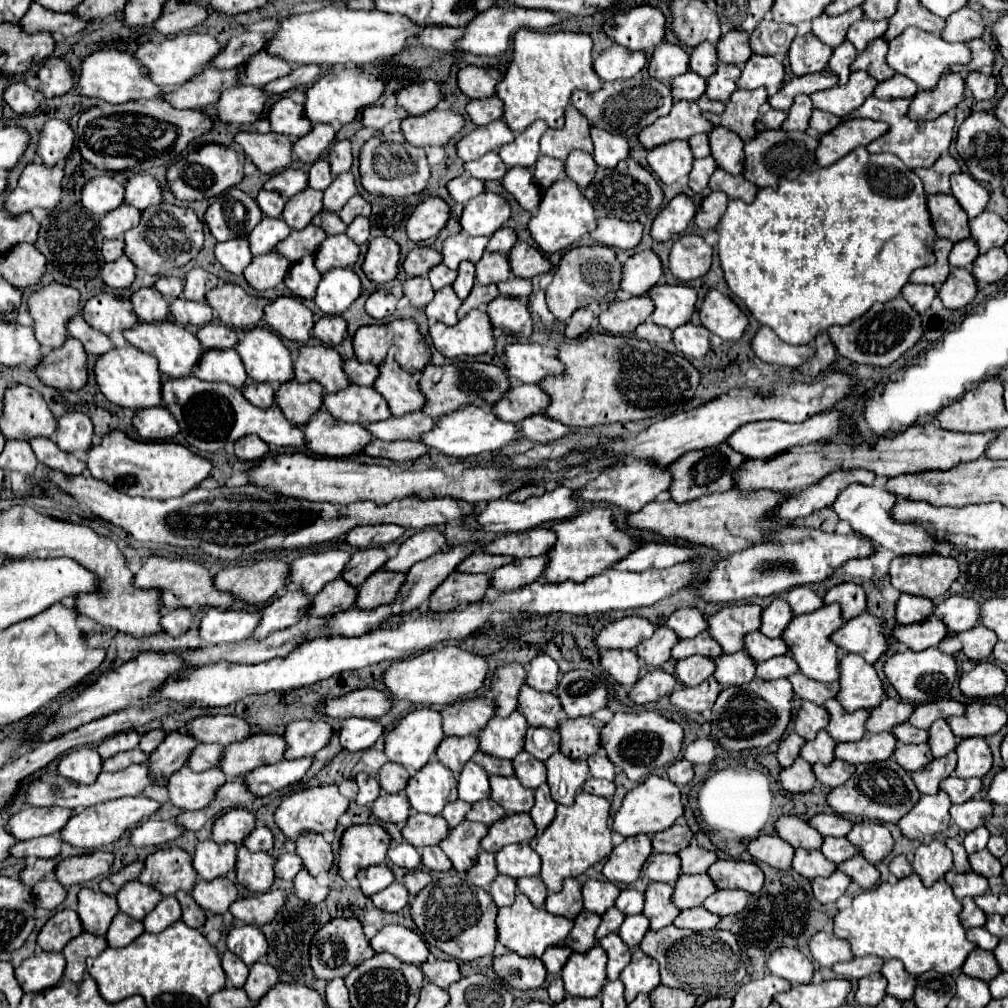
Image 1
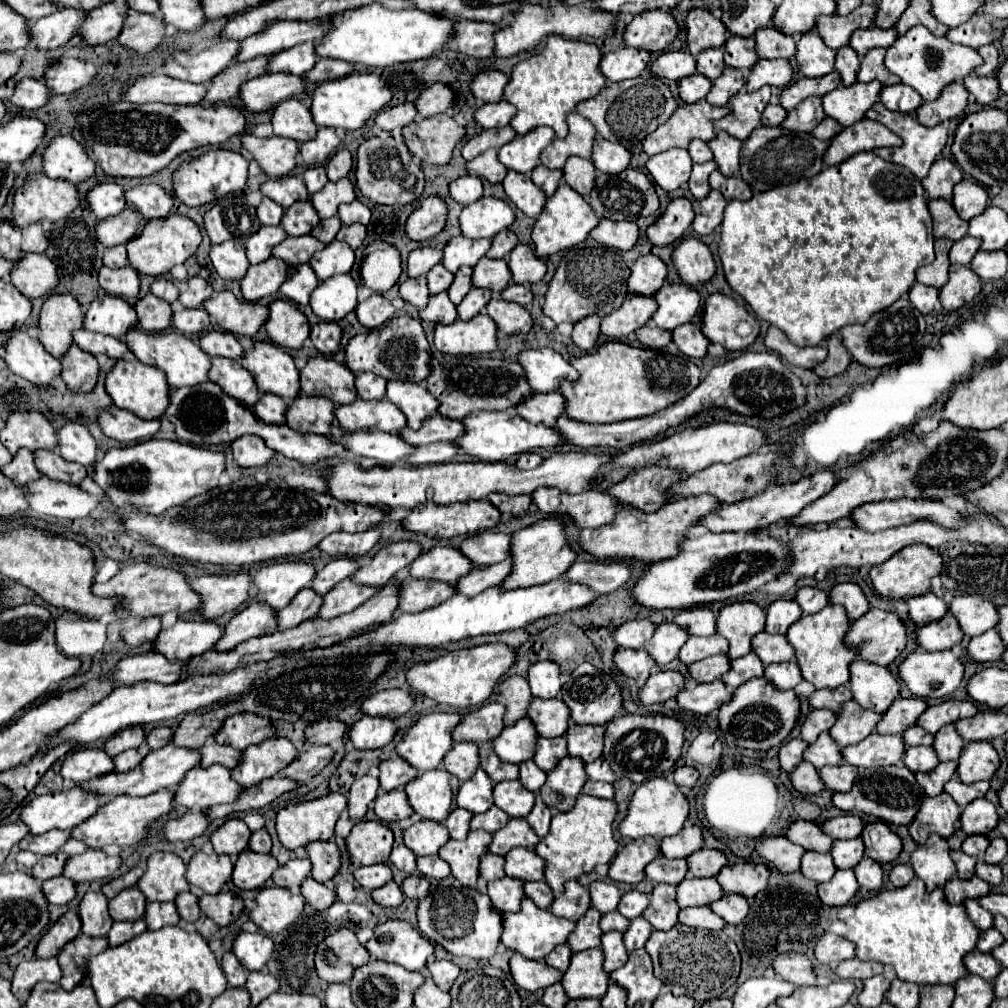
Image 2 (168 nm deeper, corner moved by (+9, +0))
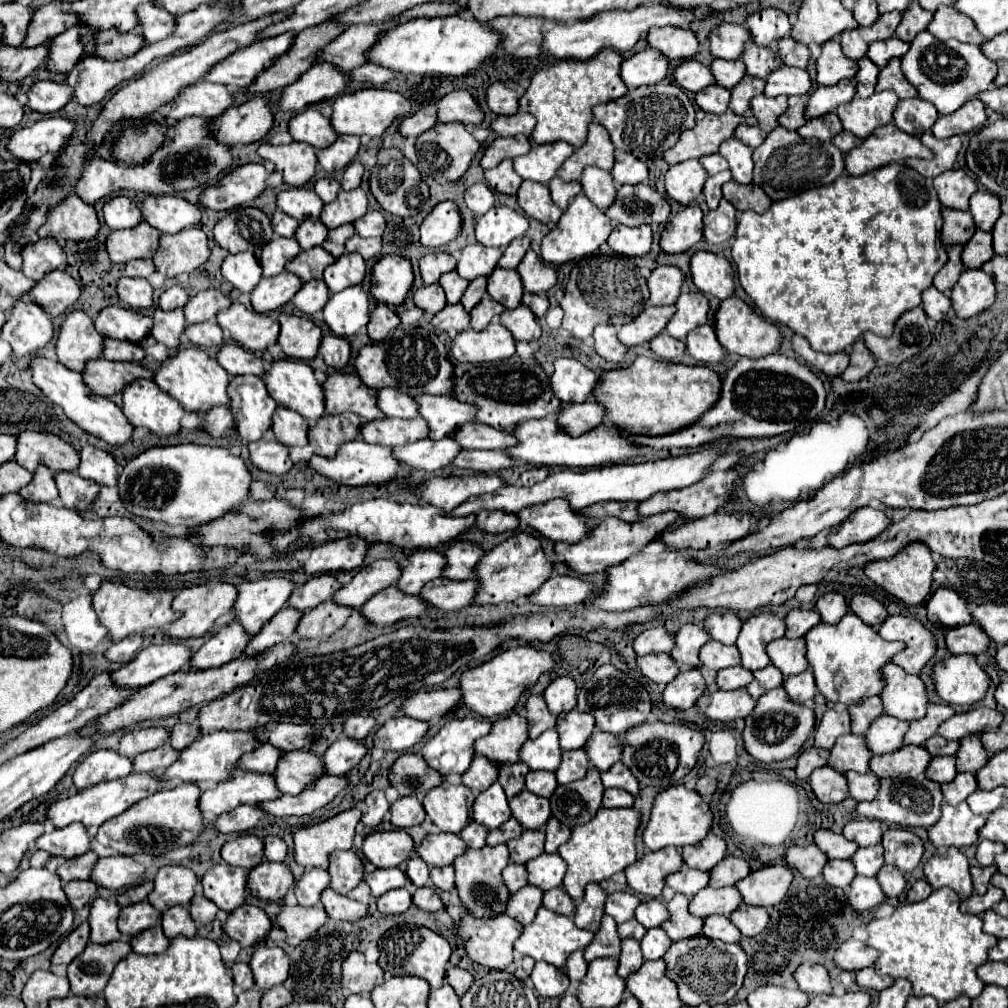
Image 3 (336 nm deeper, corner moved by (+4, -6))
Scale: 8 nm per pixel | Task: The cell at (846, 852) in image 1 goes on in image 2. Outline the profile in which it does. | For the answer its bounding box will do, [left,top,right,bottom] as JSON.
[829,838,863,868]

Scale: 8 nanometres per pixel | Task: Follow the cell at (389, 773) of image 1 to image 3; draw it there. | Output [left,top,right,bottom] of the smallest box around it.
[390,754,444,800]

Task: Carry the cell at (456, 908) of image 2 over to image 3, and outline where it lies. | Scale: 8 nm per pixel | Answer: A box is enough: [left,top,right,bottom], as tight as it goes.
[458,912,524,968]

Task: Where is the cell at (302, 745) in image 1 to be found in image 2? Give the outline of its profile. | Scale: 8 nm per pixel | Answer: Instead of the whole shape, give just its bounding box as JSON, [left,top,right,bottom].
[305,720,345,746]

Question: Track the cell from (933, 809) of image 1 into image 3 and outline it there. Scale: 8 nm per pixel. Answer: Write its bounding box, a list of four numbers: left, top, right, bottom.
[928,802,986,848]

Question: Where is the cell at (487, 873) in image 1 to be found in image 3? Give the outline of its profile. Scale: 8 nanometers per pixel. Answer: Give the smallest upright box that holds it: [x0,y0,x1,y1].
[504,864,528,892]

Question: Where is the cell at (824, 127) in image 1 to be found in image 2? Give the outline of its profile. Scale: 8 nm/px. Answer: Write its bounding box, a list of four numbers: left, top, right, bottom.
[813,116,843,140]

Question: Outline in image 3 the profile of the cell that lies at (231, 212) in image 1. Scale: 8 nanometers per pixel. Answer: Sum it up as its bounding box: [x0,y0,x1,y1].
[214,206,274,254]

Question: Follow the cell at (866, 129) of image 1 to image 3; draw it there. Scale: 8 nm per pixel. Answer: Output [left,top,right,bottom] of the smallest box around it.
[846,124,932,176]

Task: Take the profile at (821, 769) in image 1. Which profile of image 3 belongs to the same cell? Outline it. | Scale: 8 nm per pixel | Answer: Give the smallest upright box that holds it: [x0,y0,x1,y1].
[848,772,880,802]

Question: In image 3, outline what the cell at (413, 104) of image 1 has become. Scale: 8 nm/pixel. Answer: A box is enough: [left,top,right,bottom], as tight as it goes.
[438,90,484,126]

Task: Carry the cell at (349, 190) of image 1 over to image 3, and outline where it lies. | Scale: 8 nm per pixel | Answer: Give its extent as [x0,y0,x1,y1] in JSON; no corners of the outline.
[320,188,368,228]

